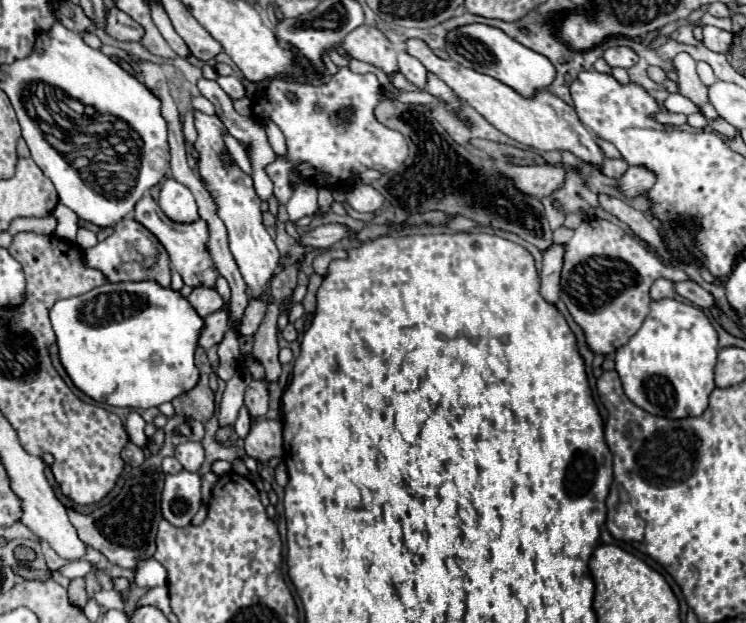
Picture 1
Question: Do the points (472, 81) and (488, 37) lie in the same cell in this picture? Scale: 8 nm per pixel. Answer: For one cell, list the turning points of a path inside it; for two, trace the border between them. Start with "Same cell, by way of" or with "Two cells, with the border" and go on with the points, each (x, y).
Two cells, with the border (450, 59), (481, 74), (491, 76), (491, 78), (495, 78), (495, 80), (499, 80), (499, 82), (512, 88)

